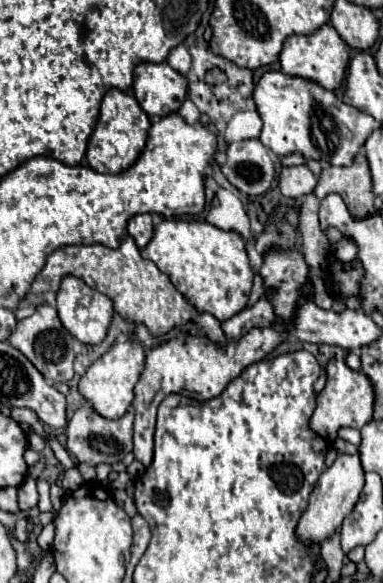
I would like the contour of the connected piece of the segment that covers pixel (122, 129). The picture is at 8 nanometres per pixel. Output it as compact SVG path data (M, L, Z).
M118 88L108 90L104 100L102 100L96 130L88 142L88 150L86 150L88 164L96 172L104 172L104 174L118 174L118 172L126 170L142 152L148 130L150 130L150 118L138 106L138 100L132 94L122 92Z

